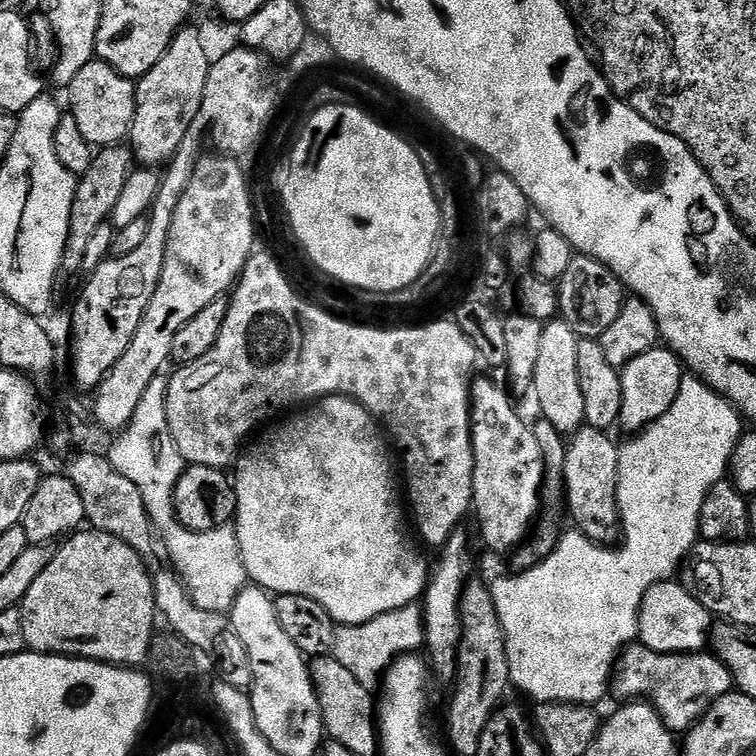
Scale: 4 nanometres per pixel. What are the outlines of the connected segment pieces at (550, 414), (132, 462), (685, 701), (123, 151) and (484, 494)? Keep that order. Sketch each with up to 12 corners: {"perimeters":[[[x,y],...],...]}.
{"perimeters":[[[563,318],[544,326],[531,391],[563,434],[585,427],[578,342]],[[169,377],[146,386],[107,458],[130,478],[202,610],[246,587],[231,527],[191,532],[172,492],[186,462],[170,434]],[[633,642],[610,688],[684,734],[733,691],[707,651]],[[131,147],[93,155],[76,186],[63,267],[79,270],[133,171]],[[486,377],[472,381],[472,512],[492,552],[529,539],[542,448]]]}

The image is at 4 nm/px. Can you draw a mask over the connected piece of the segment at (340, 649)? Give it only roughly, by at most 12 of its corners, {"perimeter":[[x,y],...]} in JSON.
{"perimeter":[[416,604],[337,627],[331,655],[381,687],[399,656],[424,648]]}

